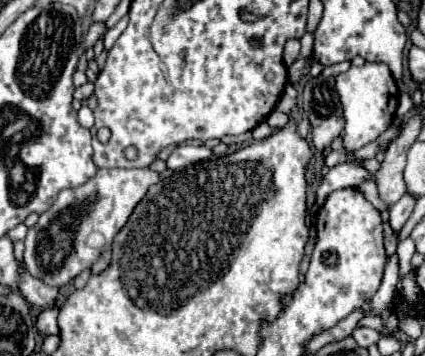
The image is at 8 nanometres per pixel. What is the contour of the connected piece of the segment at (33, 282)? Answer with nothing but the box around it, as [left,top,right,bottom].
[19,271,59,309]

